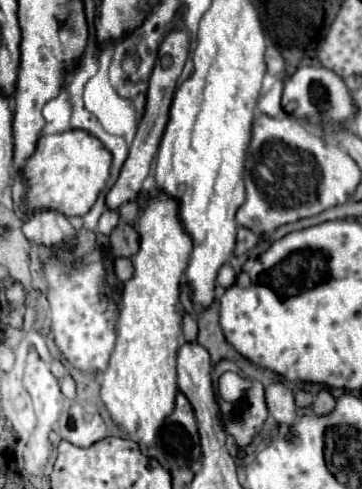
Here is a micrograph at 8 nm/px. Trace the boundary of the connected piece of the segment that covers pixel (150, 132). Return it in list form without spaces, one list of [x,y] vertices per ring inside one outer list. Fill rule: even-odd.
[[[184,27],[170,31],[166,35],[166,39],[164,39],[164,43],[160,45],[158,59],[156,59],[156,65],[154,65],[154,71],[152,71],[152,77],[150,77],[146,113],[144,113],[144,119],[138,125],[138,133],[136,133],[136,137],[132,141],[130,155],[124,161],[120,177],[118,177],[118,181],[114,183],[114,187],[106,195],[106,209],[114,211],[114,209],[120,209],[124,203],[136,201],[136,197],[140,193],[140,187],[142,187],[142,181],[150,173],[150,163],[152,163],[152,159],[154,159],[154,155],[158,151],[160,137],[162,137],[164,127],[168,123],[168,111],[170,111],[172,95],[174,95],[174,89],[176,89],[176,81],[178,81],[178,77],[182,73],[182,67],[184,67],[184,63],[188,59],[188,53],[190,53],[190,33]]]

